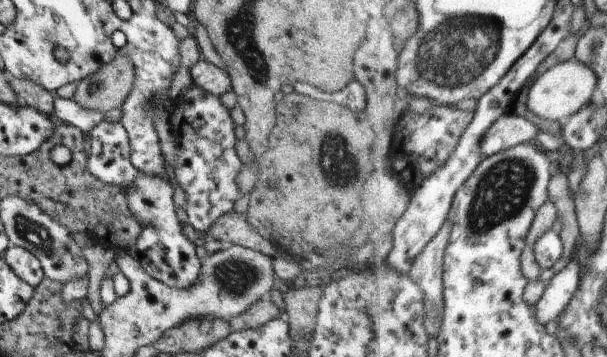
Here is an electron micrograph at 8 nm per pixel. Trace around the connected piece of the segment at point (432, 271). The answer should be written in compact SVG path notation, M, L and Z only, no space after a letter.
M452 221L442 227L442 231L430 241L426 249L414 262L411 275L427 293L427 331L438 335L445 316L445 257L452 239Z

